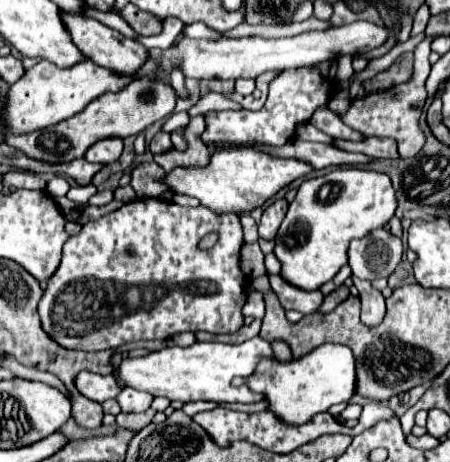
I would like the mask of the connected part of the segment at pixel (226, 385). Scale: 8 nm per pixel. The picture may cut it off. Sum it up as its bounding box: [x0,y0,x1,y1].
[119,337,275,403]

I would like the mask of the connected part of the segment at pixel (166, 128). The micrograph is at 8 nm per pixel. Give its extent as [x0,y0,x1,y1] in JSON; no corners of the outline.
[162,111,190,133]

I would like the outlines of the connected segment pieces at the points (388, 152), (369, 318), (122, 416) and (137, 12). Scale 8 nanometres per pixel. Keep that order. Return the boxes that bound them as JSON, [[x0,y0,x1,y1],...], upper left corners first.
[[335,137,397,159],[353,277,385,327],[117,409,155,431],[119,5,163,35]]

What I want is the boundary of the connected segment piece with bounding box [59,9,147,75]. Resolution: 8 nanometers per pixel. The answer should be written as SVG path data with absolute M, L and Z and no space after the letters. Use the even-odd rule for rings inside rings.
M59 9L59 15L61 15L61 21L63 21L67 33L71 35L73 43L77 45L77 49L81 49L81 53L85 53L85 57L97 61L99 65L105 65L107 69L123 73L123 75L133 75L143 65L143 61L147 57L147 49L143 45L139 45L137 41L127 39L119 31L115 31L91 17L85 17L79 13L65 13L61 9Z

